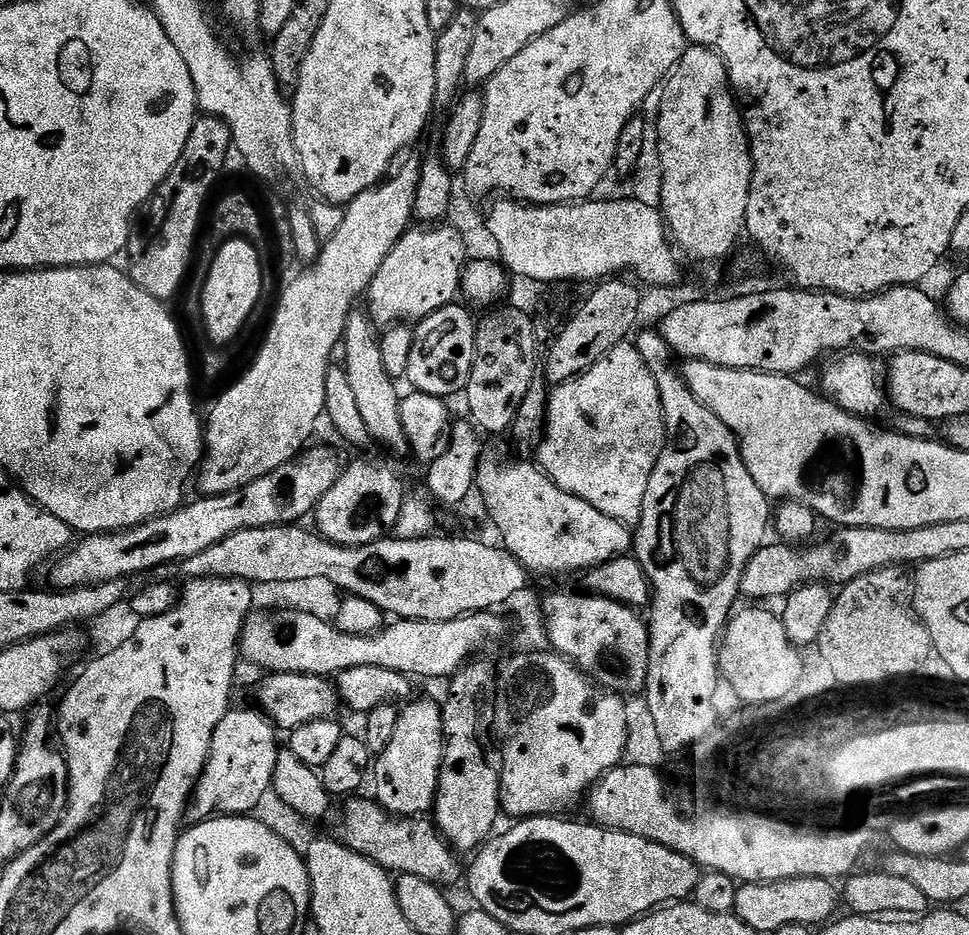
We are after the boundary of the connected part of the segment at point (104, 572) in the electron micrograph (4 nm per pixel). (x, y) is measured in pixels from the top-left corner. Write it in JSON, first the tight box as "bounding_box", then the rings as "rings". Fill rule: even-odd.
{"bounding_box":[51,448,342,590],"rings":[[[311,448],[301,452],[289,464],[258,478],[258,482],[238,492],[227,492],[225,496],[204,496],[193,504],[185,503],[164,516],[121,532],[85,535],[81,544],[73,543],[51,565],[51,587],[56,590],[85,588],[110,582],[114,578],[148,574],[161,564],[174,564],[186,558],[194,558],[194,554],[210,550],[210,546],[222,542],[238,530],[295,524],[303,521],[303,516],[311,517],[323,495],[338,482],[342,471],[340,456],[334,449]]]}

